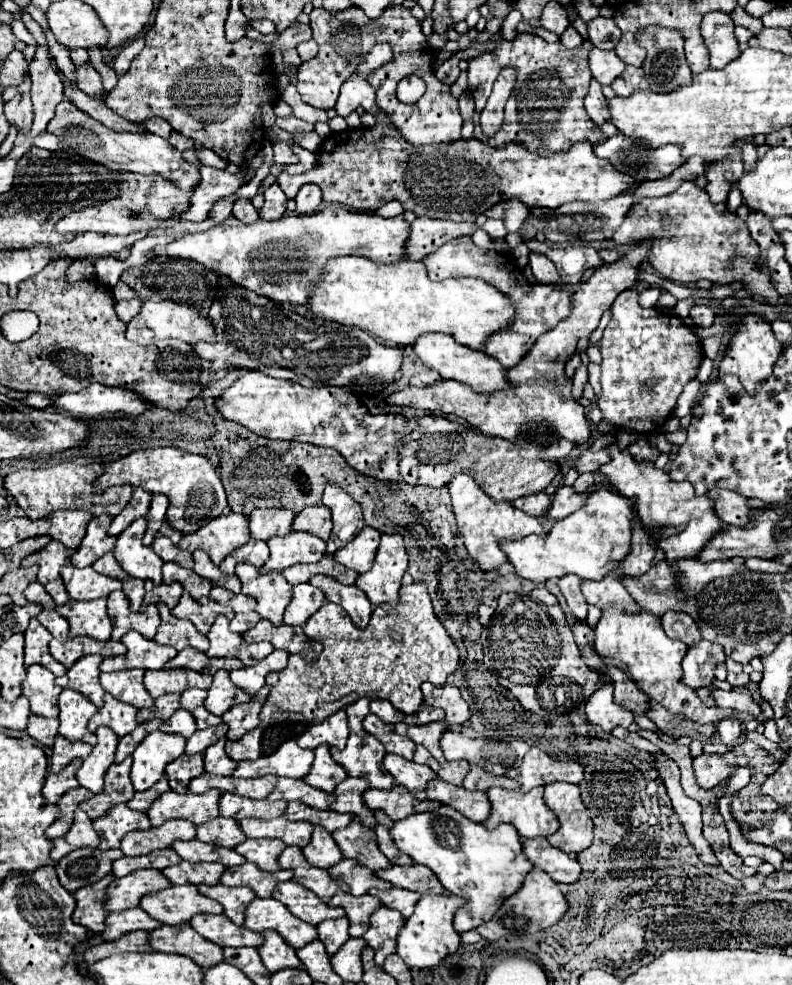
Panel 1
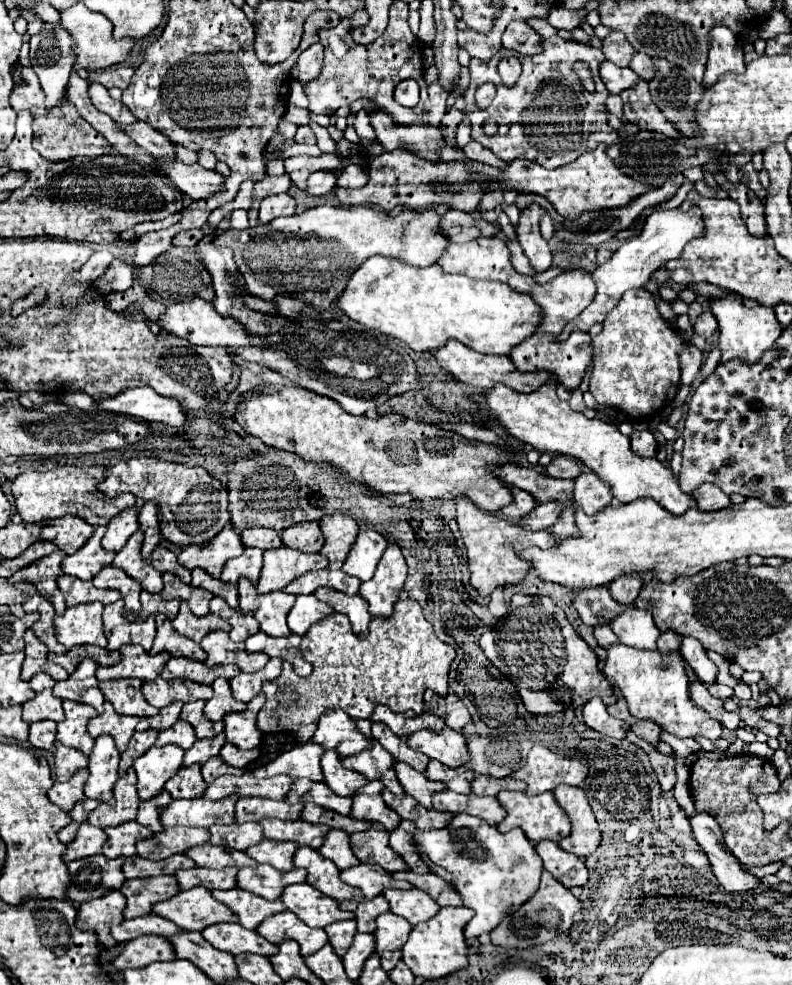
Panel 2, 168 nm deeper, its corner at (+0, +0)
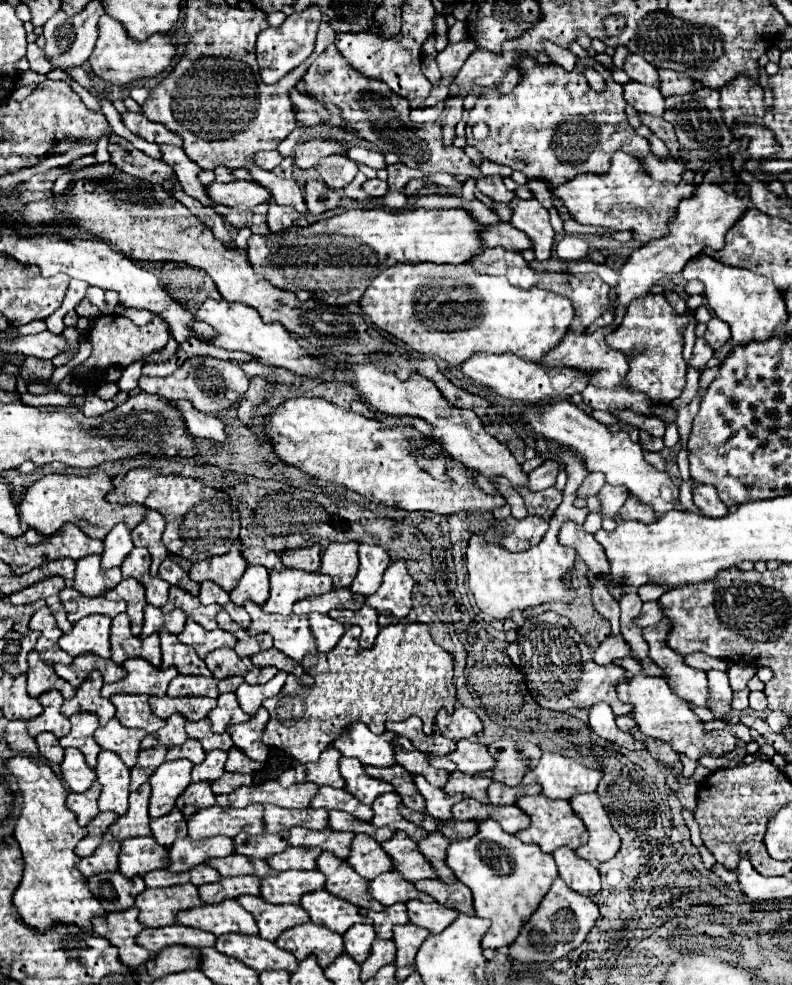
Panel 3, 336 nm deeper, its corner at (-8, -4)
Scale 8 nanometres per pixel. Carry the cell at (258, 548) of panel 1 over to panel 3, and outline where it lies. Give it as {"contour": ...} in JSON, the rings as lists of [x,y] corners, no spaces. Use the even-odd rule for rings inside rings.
{"contour":[[[249,566],[241,576],[237,588],[231,592],[231,600],[235,604],[243,604],[245,600],[253,600],[255,604],[263,604],[269,596],[269,572],[263,566]]]}

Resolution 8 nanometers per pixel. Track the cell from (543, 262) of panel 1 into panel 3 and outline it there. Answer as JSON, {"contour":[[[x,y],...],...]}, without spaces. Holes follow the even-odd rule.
{"contour":[[[535,198],[511,202],[513,218],[511,224],[523,230],[533,242],[535,260],[549,260],[553,248],[553,228],[549,222],[549,210],[543,208]]]}

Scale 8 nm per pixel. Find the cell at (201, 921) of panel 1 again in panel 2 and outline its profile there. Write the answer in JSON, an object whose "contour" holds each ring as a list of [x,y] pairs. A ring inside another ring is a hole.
{"contour":[[[213,924],[205,928],[201,934],[217,950],[229,952],[233,956],[249,952],[249,954],[259,954],[269,958],[275,956],[275,952],[279,952],[275,944],[263,940],[263,936],[259,936],[253,930],[245,930],[241,924]]]}

